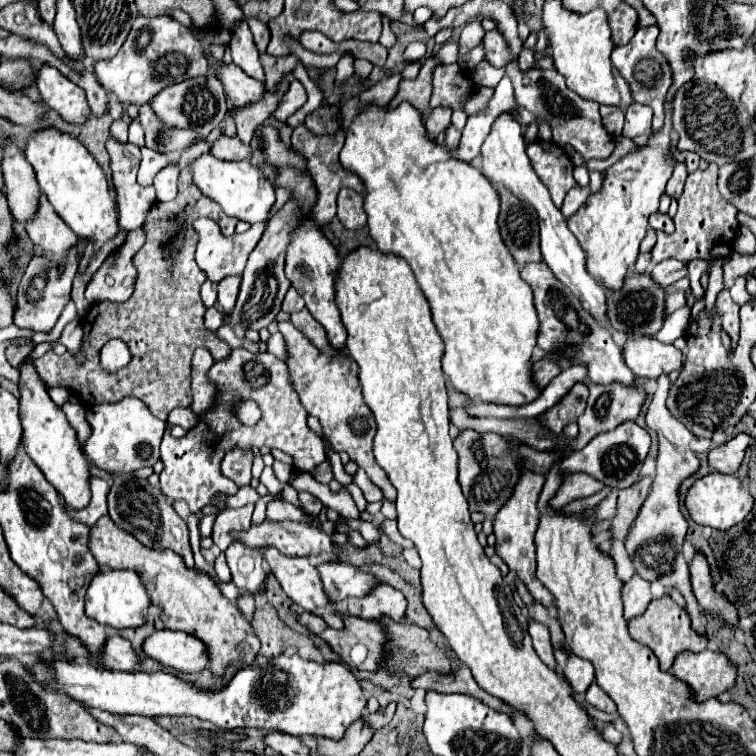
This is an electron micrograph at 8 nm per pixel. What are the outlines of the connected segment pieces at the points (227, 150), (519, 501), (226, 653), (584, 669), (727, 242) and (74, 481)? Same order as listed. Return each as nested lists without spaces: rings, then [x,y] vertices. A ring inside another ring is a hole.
[[[221,134],[219,140],[211,144],[211,154],[221,160],[249,160],[253,156],[253,148],[249,144],[243,144],[239,136],[227,136]]]
[[[529,470],[523,472],[521,478],[519,478],[519,484],[515,486],[513,496],[501,508],[501,512],[495,516],[493,534],[497,536],[495,550],[503,558],[503,562],[509,566],[509,570],[513,570],[517,574],[517,578],[521,578],[525,582],[525,586],[529,588],[529,592],[533,594],[533,598],[537,602],[541,602],[547,608],[553,608],[553,596],[549,596],[549,592],[545,590],[545,586],[535,576],[535,544],[533,544],[533,532],[537,532],[537,524],[539,524],[537,500],[539,500],[539,494],[541,494],[543,484],[545,484],[545,476],[543,474],[535,474],[535,472],[529,472]]]
[[[109,516],[97,520],[97,524],[91,528],[89,548],[97,558],[99,566],[105,570],[133,566],[139,572],[153,604],[159,608],[165,628],[185,630],[209,646],[209,660],[215,676],[223,674],[225,666],[233,660],[243,660],[245,664],[253,662],[253,658],[259,652],[259,638],[255,630],[245,620],[241,610],[219,592],[219,588],[207,574],[201,574],[195,568],[189,570],[181,562],[181,556],[177,556],[171,550],[145,548],[137,538],[117,528],[117,524],[109,520]],[[241,646],[243,646],[243,656],[241,656]]]
[[[569,648],[554,649],[557,671],[563,672],[575,694],[585,694],[595,680],[595,670],[589,660],[579,658]]]
[[[709,164],[707,170],[697,170],[689,174],[685,182],[685,190],[679,198],[679,210],[675,214],[675,232],[665,234],[657,232],[657,244],[653,248],[653,262],[665,258],[679,258],[689,262],[693,258],[713,260],[717,256],[727,256],[733,248],[735,232],[737,232],[737,208],[723,200],[717,188],[717,164]]]
[[[25,362],[19,366],[21,370],[21,380],[19,380],[19,390],[21,390],[21,424],[23,424],[23,446],[25,452],[33,458],[33,462],[41,468],[45,478],[55,486],[55,490],[63,496],[65,504],[69,508],[85,508],[91,500],[89,492],[89,462],[87,456],[81,450],[81,444],[77,440],[75,430],[69,426],[65,414],[61,408],[49,398],[47,388],[43,380],[39,378],[35,366],[31,362]]]

